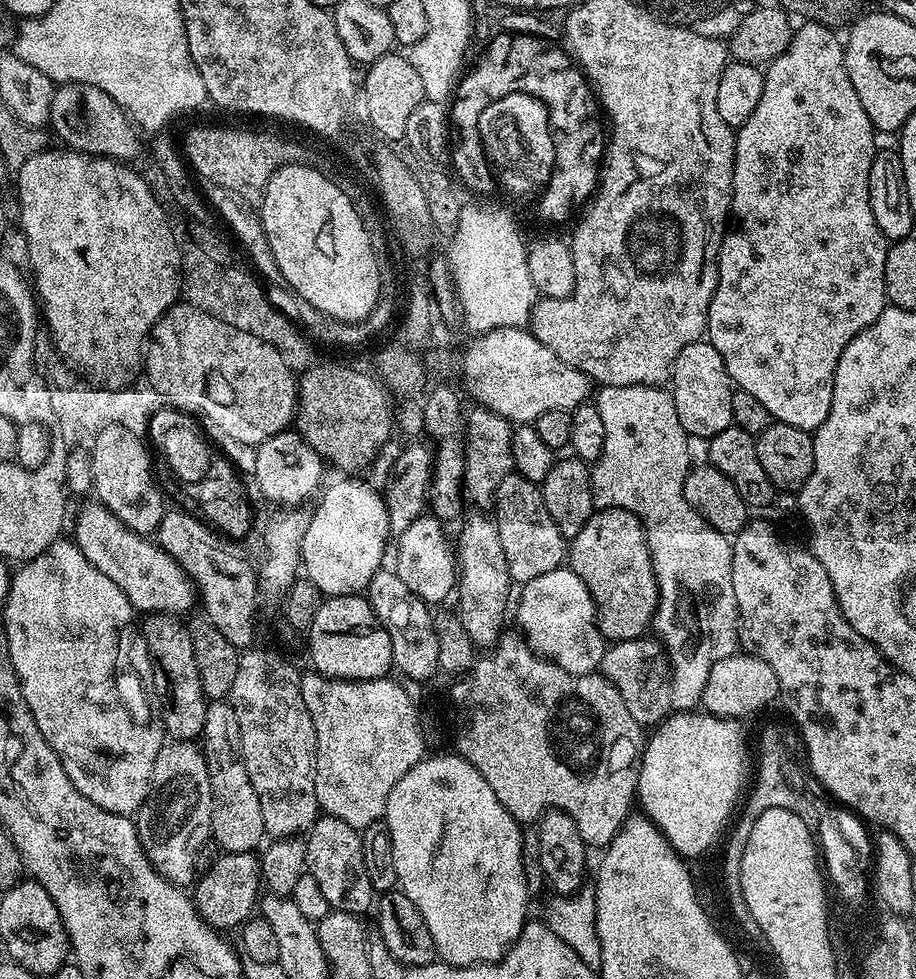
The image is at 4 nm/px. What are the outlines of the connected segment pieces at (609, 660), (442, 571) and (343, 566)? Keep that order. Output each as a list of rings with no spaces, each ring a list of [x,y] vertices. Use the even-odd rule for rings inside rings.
[[[659,639],[618,640],[605,651],[599,671],[622,694],[630,714],[641,726],[655,726],[667,720],[674,708],[672,667],[669,653]]]
[[[425,514],[419,516],[398,538],[400,549],[396,552],[394,571],[429,606],[442,603],[458,587],[458,556],[453,541],[448,541],[444,528],[445,525],[437,516]]]
[[[340,478],[337,484],[329,483],[319,497],[320,505],[314,510],[311,509],[308,517],[306,538],[302,542],[302,572],[307,579],[314,582],[314,586],[318,586],[318,590],[325,597],[363,593],[385,563],[384,551],[388,548],[390,535],[388,503],[385,502],[379,487],[371,488],[366,481],[360,479],[364,478]]]

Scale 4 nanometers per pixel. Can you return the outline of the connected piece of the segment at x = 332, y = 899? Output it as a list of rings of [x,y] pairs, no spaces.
[[[327,814],[321,815],[312,825],[311,836],[312,842],[310,840],[306,846],[310,855],[310,872],[315,876],[318,886],[322,886],[322,894],[326,894],[329,909],[357,914],[365,914],[371,908],[373,911],[378,889],[372,883],[372,868],[365,837],[363,840],[358,829],[342,822],[342,818]]]

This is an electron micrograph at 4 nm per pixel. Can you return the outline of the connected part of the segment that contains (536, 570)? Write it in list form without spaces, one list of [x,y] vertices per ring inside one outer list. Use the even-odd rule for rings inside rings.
[[[514,470],[506,478],[502,478],[502,486],[498,486],[495,508],[494,519],[509,563],[509,574],[517,585],[526,585],[541,574],[550,574],[550,570],[565,563],[566,538],[560,533],[554,518],[550,518],[550,510],[546,510],[541,485],[527,480]]]

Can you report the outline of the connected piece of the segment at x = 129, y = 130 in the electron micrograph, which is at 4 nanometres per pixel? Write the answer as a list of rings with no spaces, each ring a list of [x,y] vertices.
[[[61,84],[52,93],[50,128],[61,136],[69,149],[87,152],[89,156],[107,156],[121,162],[132,162],[140,152],[141,129],[130,119],[129,113],[98,86]]]

